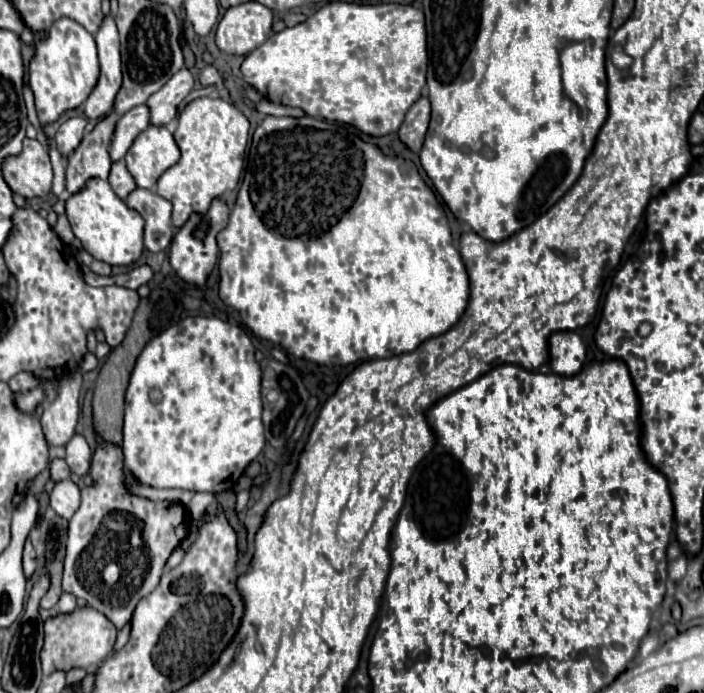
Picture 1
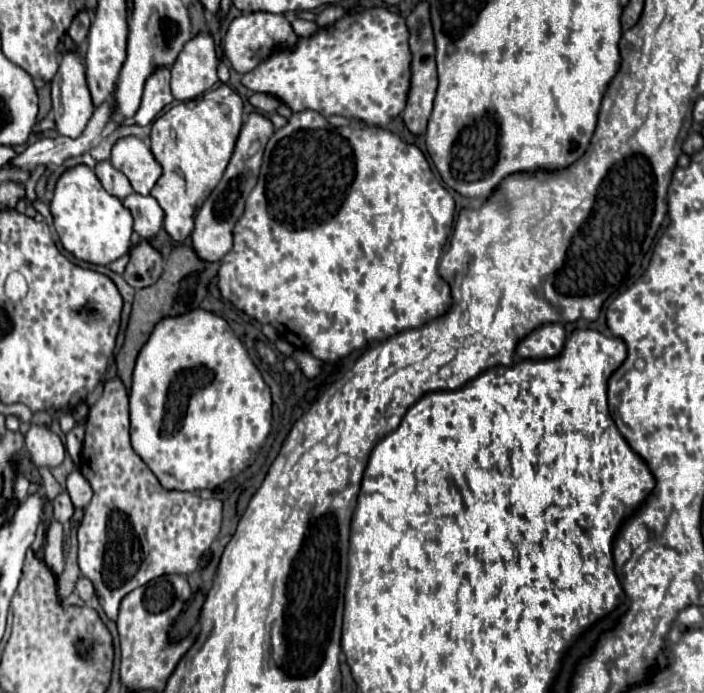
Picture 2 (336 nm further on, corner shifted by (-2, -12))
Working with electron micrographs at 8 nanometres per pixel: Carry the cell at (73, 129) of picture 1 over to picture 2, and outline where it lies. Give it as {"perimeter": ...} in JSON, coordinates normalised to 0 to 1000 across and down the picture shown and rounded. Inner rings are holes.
{"perimeter":[[[111,74],[91,76],[88,88],[85,88],[85,100],[82,100],[80,111],[74,114],[74,166],[77,166],[77,175],[80,175],[80,189],[85,195],[108,201],[108,198],[116,195],[131,163],[134,163],[134,152],[131,152],[131,140],[125,134],[114,76]]]}

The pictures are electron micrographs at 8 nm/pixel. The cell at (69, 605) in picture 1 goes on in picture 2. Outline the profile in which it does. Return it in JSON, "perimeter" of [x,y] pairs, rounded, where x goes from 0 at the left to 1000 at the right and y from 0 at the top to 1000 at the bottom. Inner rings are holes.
{"perimeter":[[[111,835],[111,841],[108,841],[108,853],[111,853],[111,859],[114,859],[114,864],[116,867],[125,867],[125,864],[131,864],[131,859],[134,859],[134,847],[131,847],[131,841],[125,838],[125,835]]]}

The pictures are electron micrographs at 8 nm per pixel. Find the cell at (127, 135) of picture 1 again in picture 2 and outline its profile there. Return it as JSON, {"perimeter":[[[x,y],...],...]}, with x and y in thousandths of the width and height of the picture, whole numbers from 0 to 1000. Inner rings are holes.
{"perimeter":[[[224,100],[222,105],[216,105],[216,111],[210,111],[210,117],[205,123],[205,140],[202,140],[199,157],[190,169],[190,180],[196,180],[196,183],[213,180],[224,169],[224,163],[244,146],[247,146],[247,140],[241,134],[241,102]]]}

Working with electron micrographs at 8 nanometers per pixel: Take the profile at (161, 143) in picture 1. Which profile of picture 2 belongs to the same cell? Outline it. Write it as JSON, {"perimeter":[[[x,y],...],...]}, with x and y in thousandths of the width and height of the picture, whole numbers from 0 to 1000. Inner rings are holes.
{"perimeter":[[[176,198],[159,212],[156,235],[173,247],[199,281],[213,281],[216,270],[230,253],[227,235],[219,229],[213,212],[196,198]]]}

